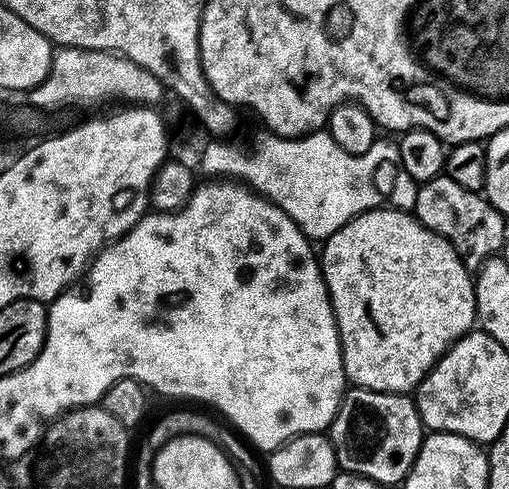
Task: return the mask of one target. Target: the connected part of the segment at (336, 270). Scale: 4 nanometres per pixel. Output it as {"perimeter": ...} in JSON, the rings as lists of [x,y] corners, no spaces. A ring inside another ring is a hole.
{"perimeter":[[[372,207],[360,211],[357,217],[341,224],[323,242],[324,250],[319,250],[320,271],[328,288],[328,298],[332,301],[332,313],[336,316],[336,330],[340,332],[340,352],[344,355],[344,375],[353,386],[361,389],[373,389],[375,393],[411,394],[420,382],[428,376],[436,362],[477,324],[475,284],[469,266],[458,255],[458,251],[442,235],[430,231],[430,227],[417,219],[411,212],[391,207]]]}

